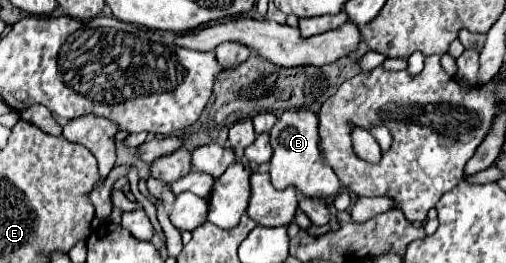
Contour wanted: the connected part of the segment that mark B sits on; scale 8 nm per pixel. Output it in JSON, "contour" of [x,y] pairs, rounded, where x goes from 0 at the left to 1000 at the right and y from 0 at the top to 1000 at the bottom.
{"contour":[[[563,422],[543,483],[536,490],[536,688],[547,719],[563,719],[571,703],[587,703],[587,719],[607,741],[638,741],[658,749],[670,734],[674,696],[662,650],[638,620],[634,567],[630,567],[630,445],[623,422]]]}

